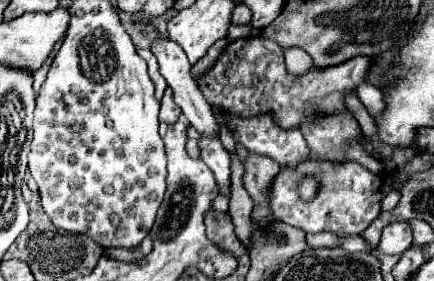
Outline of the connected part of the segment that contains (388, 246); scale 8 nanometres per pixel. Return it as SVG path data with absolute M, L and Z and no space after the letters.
M400 221L400 223L390 223L388 227L384 227L382 231L382 241L378 245L378 249L382 253L390 253L390 255L400 255L402 251L406 251L406 247L412 247L412 229L408 221Z

